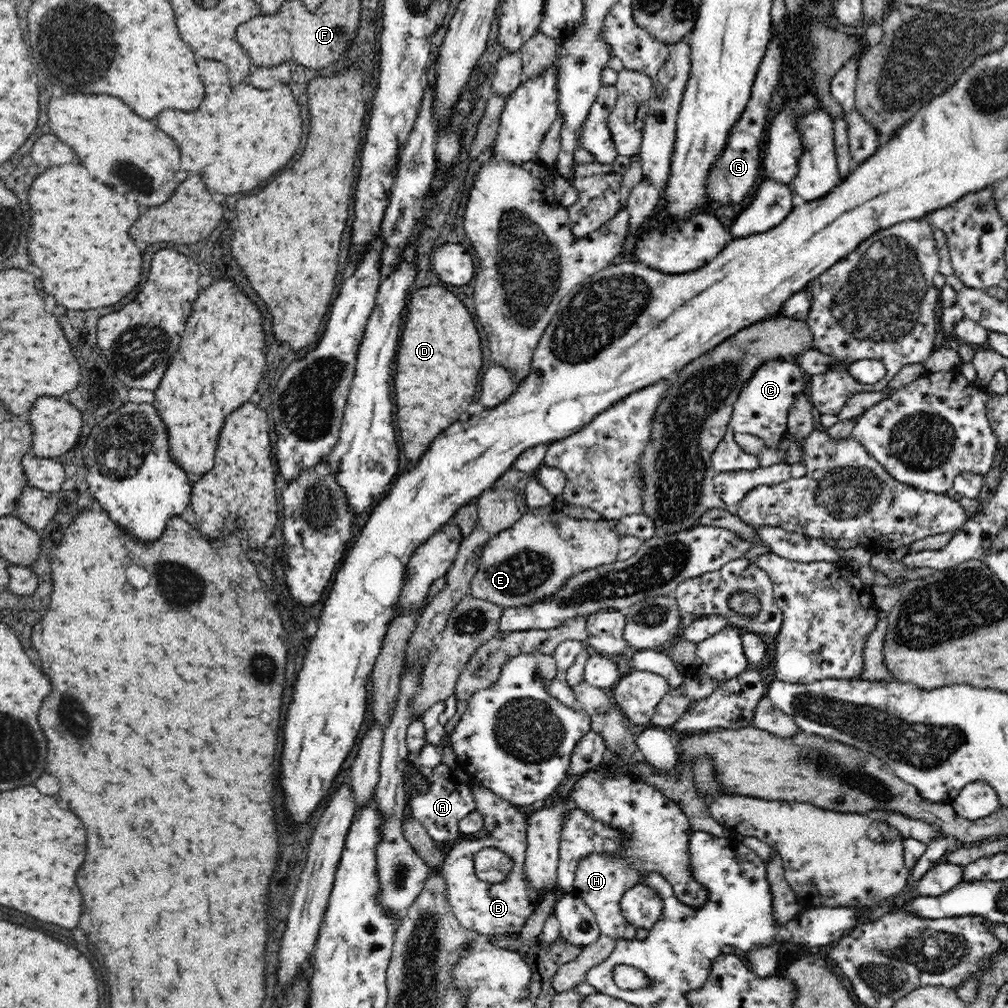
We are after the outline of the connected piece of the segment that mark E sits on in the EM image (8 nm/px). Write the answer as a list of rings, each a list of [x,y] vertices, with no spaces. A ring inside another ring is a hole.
[[[556,504],[527,511],[482,549],[470,594],[505,608],[549,599],[570,576],[617,560],[619,534],[608,519],[592,521],[564,515]]]

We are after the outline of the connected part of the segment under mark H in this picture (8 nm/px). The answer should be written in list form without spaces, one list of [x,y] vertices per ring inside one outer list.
[[[605,767],[587,771],[577,780],[570,799],[578,809],[594,819],[626,833],[626,843],[621,856],[590,854],[579,861],[572,894],[580,897],[593,911],[601,934],[623,941],[626,919],[620,909],[622,895],[633,886],[642,884],[646,874],[658,872],[672,883],[676,896],[688,907],[702,907],[708,900],[708,889],[693,876],[689,854],[690,834],[693,830],[688,817],[674,799],[664,796],[658,788],[634,775],[609,776]]]

